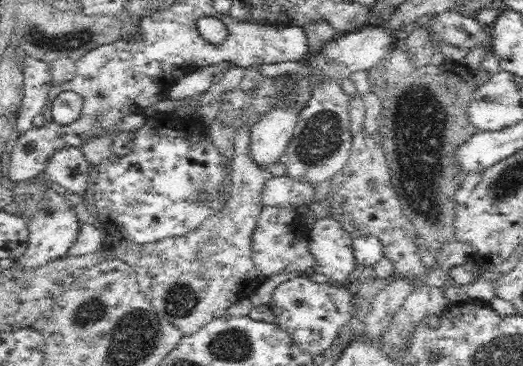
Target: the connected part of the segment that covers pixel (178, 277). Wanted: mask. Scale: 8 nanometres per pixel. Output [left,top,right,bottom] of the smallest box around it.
[134,128,269,335]

